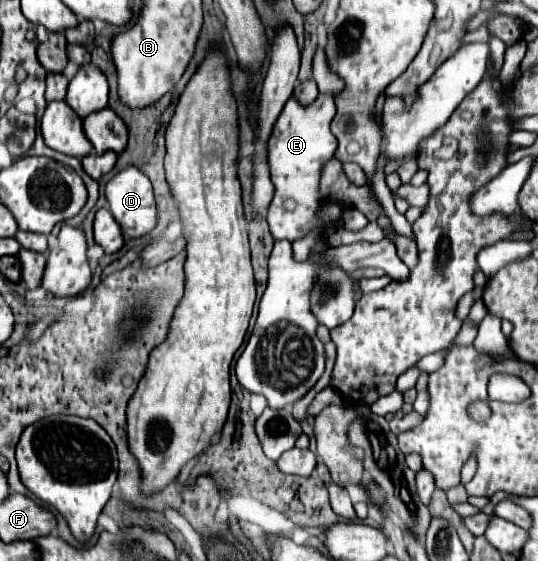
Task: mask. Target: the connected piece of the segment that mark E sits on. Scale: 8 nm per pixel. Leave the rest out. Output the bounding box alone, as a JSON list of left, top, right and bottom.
[267,94,337,242]

